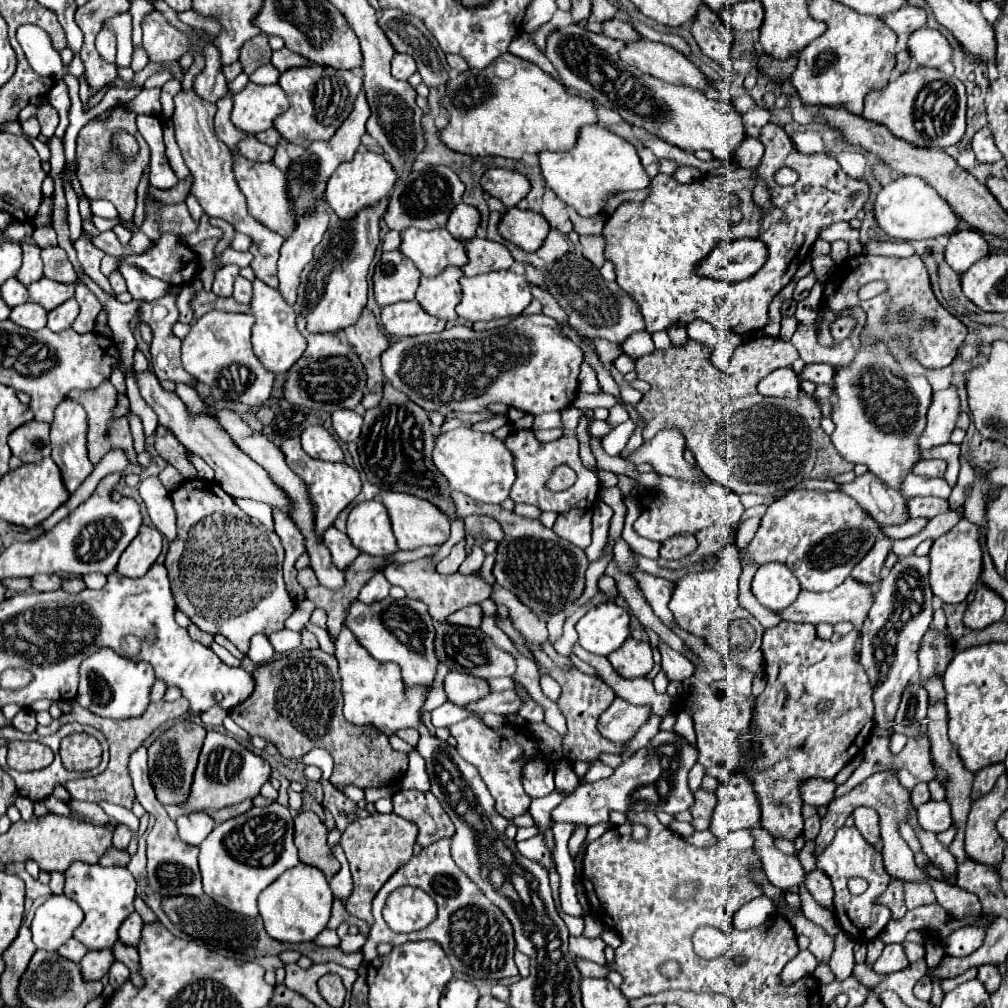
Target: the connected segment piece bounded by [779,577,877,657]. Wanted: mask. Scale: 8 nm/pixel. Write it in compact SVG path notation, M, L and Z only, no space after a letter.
M853 577L845 579L845 583L841 583L837 589L833 591L823 591L823 593L809 593L809 591L801 591L797 601L793 605L789 605L785 611L779 611L779 617L785 621L801 621L801 623L839 623L839 621L849 621L853 625L853 629L859 633L857 637L857 657L859 657L859 645L861 645L861 627L865 623L865 615L869 613L869 605L873 605L873 591L877 589L877 585L867 585L861 583Z

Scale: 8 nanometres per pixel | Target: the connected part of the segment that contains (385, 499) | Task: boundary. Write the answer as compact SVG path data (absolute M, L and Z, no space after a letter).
M385 491L381 495L381 503L385 505L391 523L393 523L393 533L397 539L397 547L403 551L411 551L423 545L437 545L445 543L449 539L449 527L451 519L445 519L443 511L437 511L433 503L425 503L425 499L417 499L415 495L405 495L405 493L395 493L395 491Z

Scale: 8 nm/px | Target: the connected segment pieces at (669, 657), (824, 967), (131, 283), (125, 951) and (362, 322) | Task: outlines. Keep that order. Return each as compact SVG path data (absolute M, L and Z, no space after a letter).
M659 641L659 651L661 651L661 667L669 679L687 679L687 677L699 679L693 675L694 665L687 663L683 655L677 655L677 651L673 651L665 641Z
M819 963L813 973L813 977L817 979L819 984L827 984L835 980L835 976L827 963Z
M125 261L119 265L119 271L125 277L127 289L133 295L135 301L147 303L147 301L153 301L153 299L161 299L161 297L169 295L169 291L173 291L173 285L169 285L169 283L157 279L157 277L151 277L147 273L143 273L141 269L127 265Z
M117 941L115 945L113 945L113 955L115 955L115 959L117 961L121 961L121 963L125 963L127 967L129 967L129 971L131 971L131 977L135 979L135 985L137 987L141 987L143 985L143 979L137 975L137 969L139 969L139 959L137 959L137 949L135 947L129 947L129 945L121 945L121 941Z
M367 307L361 311L361 319L357 319L353 327L345 329L345 335L347 341L353 345L353 351L359 355L359 359L365 365L369 377L369 391L371 391L375 385L381 385L385 381L381 373L379 355L389 345L387 337L383 335L383 331L379 331L375 315Z

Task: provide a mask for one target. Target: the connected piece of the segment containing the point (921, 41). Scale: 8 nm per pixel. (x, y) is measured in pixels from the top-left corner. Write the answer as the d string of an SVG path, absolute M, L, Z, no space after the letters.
M917 29L907 43L911 55L915 57L915 61L919 65L925 67L941 67L947 61L951 61L953 55L953 47L949 45L949 41L945 39L945 35L941 35L937 29Z

